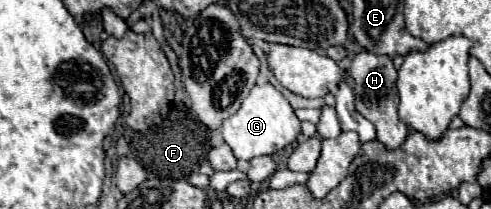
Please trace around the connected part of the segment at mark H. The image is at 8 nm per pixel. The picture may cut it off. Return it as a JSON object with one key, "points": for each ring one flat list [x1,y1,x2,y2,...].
{"points":[[357,53,355,59,351,61,351,67,347,69,347,75,353,79,353,91,355,91,355,105,363,117,367,117,375,129,377,129,377,141,381,141,387,149,397,149,405,137,407,137,407,127,397,115,397,89,395,89,395,77,397,69,393,67,391,57,387,55,377,55,377,53]]}

